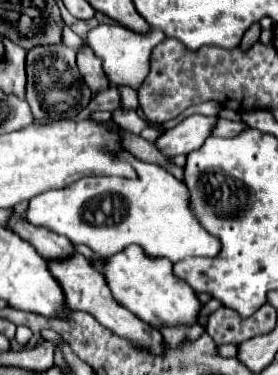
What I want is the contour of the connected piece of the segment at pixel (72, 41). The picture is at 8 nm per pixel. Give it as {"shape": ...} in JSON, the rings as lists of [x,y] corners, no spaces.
{"shape":[[[63,23],[63,31],[61,31],[61,41],[67,45],[67,47],[73,47],[77,51],[77,47],[81,47],[83,39],[79,35],[75,35],[67,23]]]}

